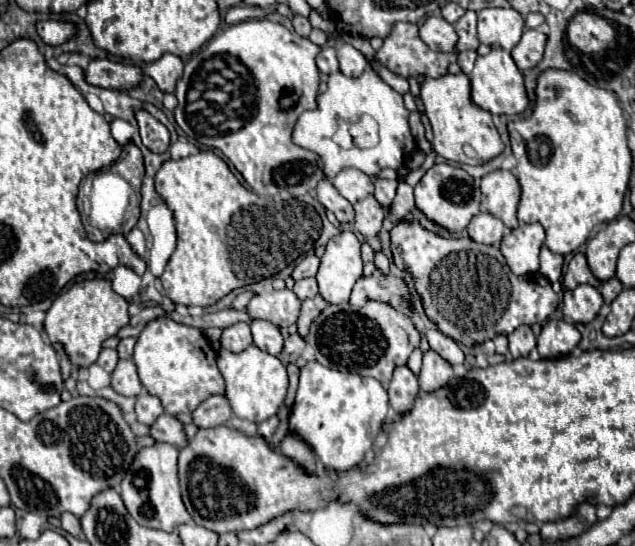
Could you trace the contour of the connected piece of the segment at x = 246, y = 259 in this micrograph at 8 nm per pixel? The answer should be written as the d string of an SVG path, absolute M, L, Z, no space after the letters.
M211 150L181 160L167 160L157 172L155 188L175 214L177 248L169 258L169 264L165 264L165 272L161 274L163 290L175 304L201 308L213 306L231 290L259 282L261 278L269 278L293 264L313 248L321 234L321 216L313 206L299 200L275 202L257 196L241 186L229 166Z

